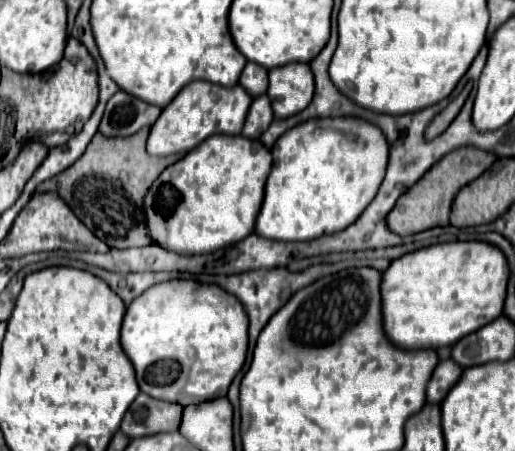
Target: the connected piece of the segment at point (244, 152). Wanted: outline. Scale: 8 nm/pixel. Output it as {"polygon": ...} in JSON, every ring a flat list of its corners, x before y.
{"polygon":[[209,136,185,158,165,168,147,192,147,224,151,238,179,254,201,254,235,244,255,230,257,212,271,168,271,152,245,136]]}

